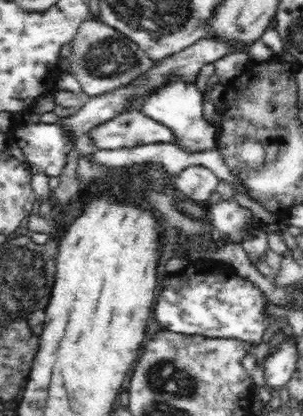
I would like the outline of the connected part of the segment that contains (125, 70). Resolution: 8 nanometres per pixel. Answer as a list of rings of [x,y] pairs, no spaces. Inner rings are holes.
[[[95,18],[83,22],[69,44],[71,45],[71,56],[68,58],[71,63],[69,71],[81,85],[86,98],[99,97],[109,90],[125,86],[137,80],[139,74],[143,75],[152,70],[156,64],[133,40]]]

